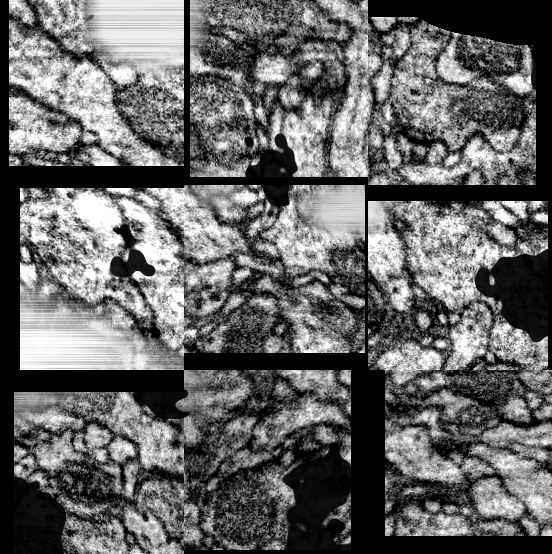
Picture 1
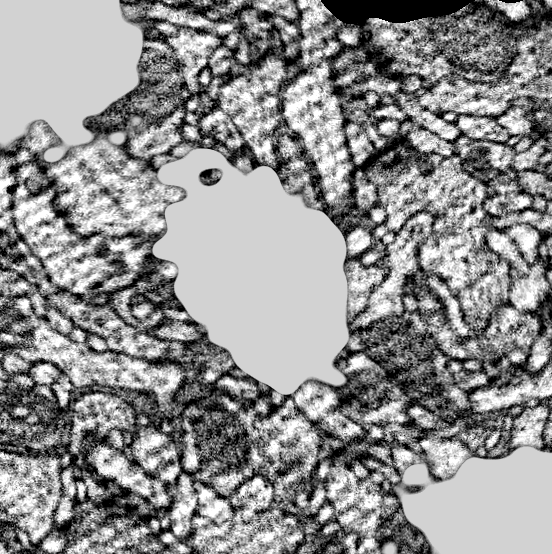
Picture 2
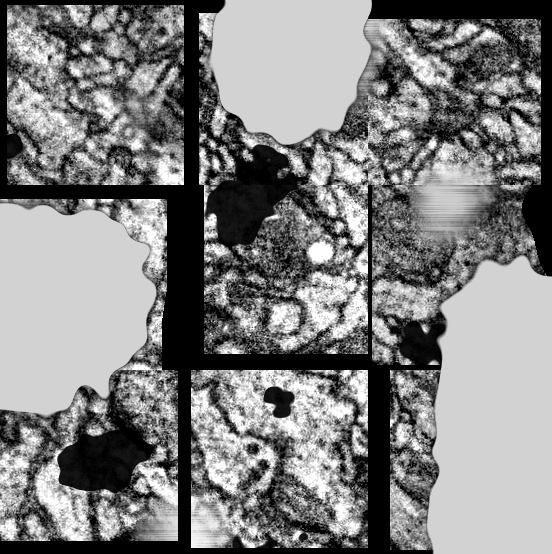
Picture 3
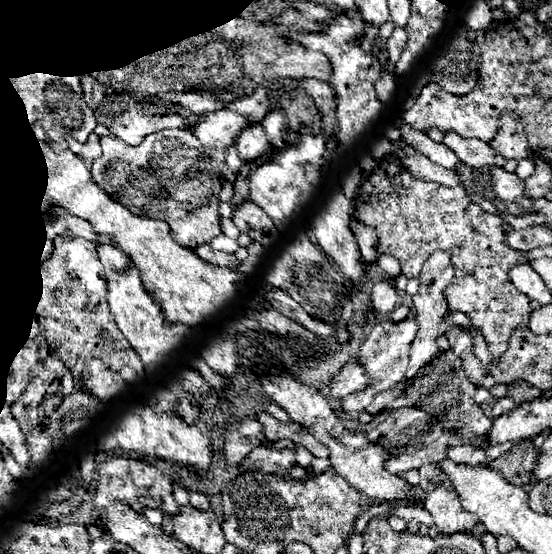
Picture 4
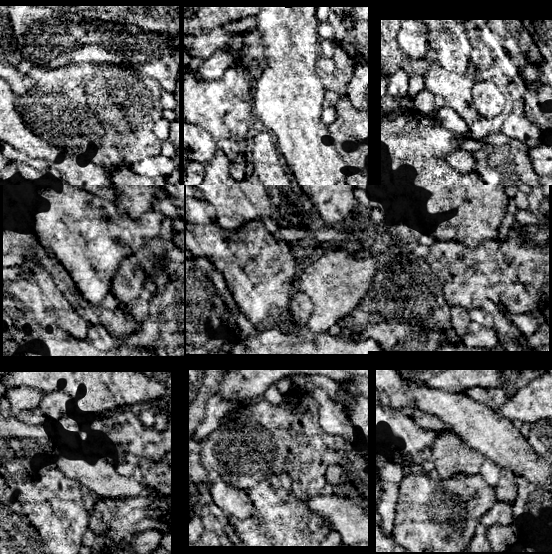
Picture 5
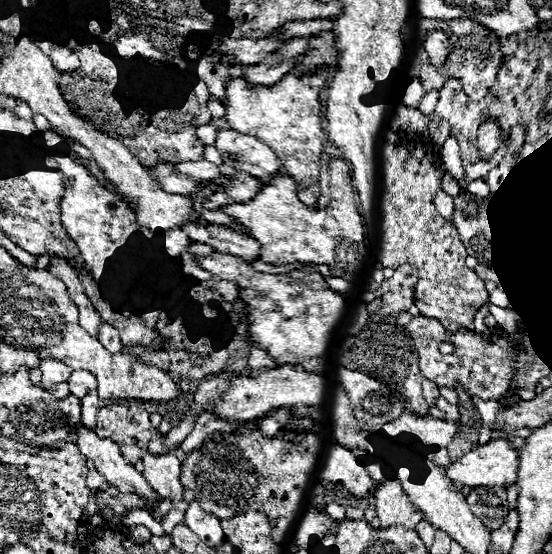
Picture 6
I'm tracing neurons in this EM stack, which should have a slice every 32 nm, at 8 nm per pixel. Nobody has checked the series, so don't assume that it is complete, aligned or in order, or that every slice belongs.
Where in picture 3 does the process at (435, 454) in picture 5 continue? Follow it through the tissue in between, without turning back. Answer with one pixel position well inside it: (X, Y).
(532, 140)

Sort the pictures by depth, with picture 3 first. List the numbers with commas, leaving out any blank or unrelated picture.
3, 2, 4, 1, 6, 5

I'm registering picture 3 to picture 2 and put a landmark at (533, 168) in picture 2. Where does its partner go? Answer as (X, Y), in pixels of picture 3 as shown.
(116, 28)

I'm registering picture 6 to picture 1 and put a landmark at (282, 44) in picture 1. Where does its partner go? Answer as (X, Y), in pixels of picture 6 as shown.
(248, 30)

